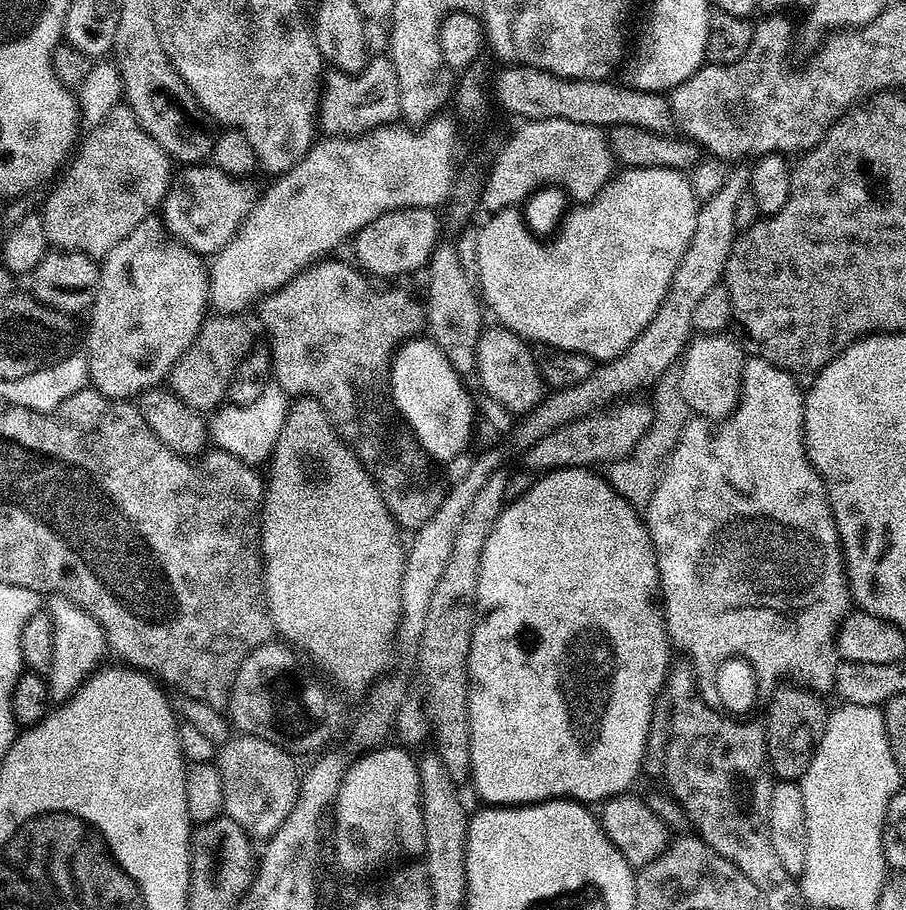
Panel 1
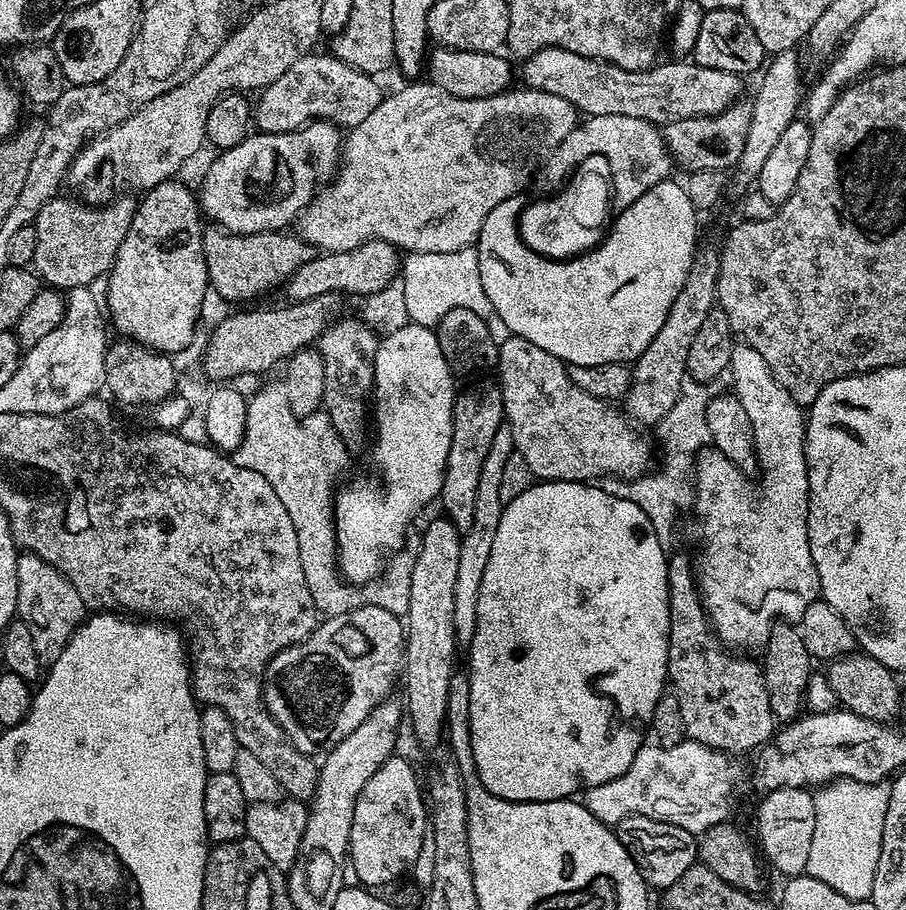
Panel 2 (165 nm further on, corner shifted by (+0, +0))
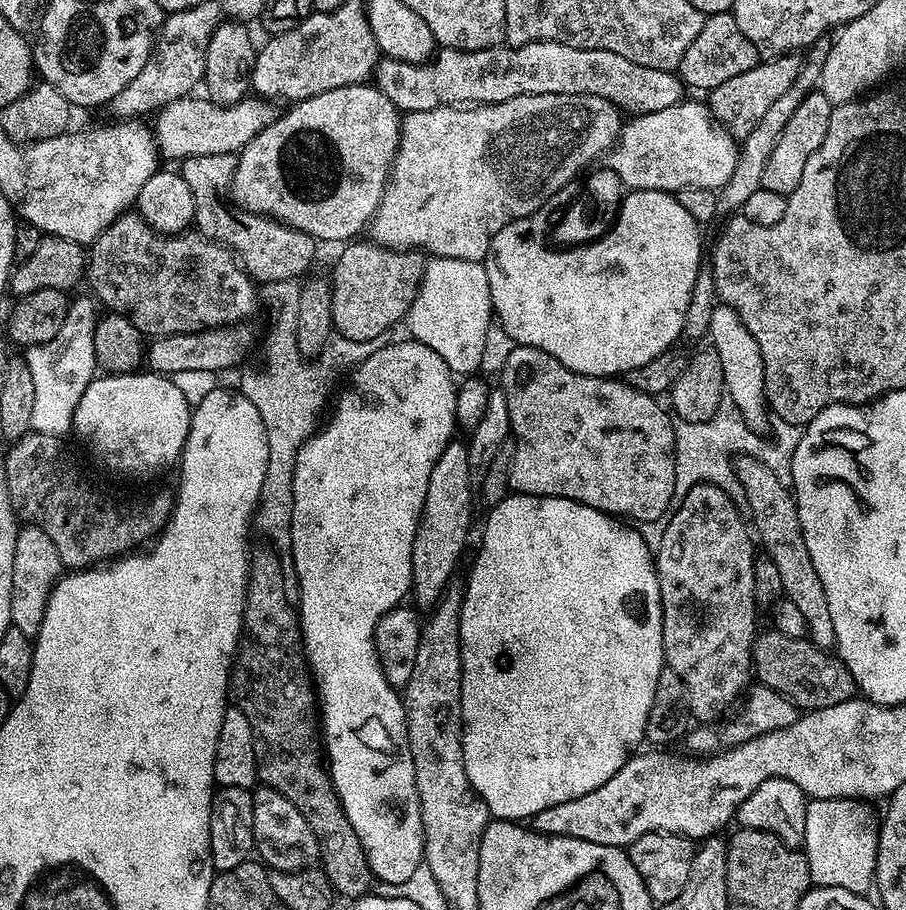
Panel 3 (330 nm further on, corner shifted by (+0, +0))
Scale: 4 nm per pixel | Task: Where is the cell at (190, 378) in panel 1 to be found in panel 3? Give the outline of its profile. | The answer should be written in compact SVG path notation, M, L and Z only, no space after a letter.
M348 242L343 245L336 265L330 271L332 282L332 326L339 335L355 340L381 339L383 332L388 332L396 323L405 319L411 303L418 294L423 280L426 263L425 253L419 250L401 250L398 248L383 248L381 244L367 242Z

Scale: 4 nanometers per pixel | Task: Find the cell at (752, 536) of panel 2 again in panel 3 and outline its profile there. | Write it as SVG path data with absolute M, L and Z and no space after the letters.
M717 303L714 314L710 314L710 326L707 339L711 347L716 349L722 361L724 375L724 391L729 396L749 426L761 429L766 412L764 399L764 367L762 366L762 350L758 350L758 342L754 342L754 334L746 330L746 322L738 318L736 311L730 306Z

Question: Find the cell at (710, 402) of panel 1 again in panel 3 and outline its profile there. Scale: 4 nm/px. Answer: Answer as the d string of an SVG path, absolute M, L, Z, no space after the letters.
M736 456L734 471L738 482L742 482L742 490L746 490L747 515L750 517L751 527L758 540L760 535L760 540L764 543L763 555L772 560L774 566L778 566L784 596L790 602L794 602L794 606L798 606L798 611L808 627L807 639L811 640L817 648L835 649L834 621L830 619L826 590L822 590L818 570L814 570L810 550L806 550L806 538L802 534L796 498L791 487L783 485L774 471L768 469L762 462L756 461L754 457Z

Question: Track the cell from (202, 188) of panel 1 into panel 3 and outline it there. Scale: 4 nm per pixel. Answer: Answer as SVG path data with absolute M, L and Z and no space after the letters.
M371 83L351 84L338 90L326 90L326 94L311 96L305 100L293 103L288 113L277 115L273 124L263 128L258 135L250 141L246 147L240 149L236 156L236 169L232 175L232 187L230 196L243 211L256 212L259 216L267 216L278 220L289 228L297 228L300 232L312 237L317 242L323 240L340 240L339 242L352 242L357 239L360 231L367 229L372 223L372 215L378 210L380 199L384 189L388 187L392 163L396 152L400 149L400 122L402 113L400 109L386 98L386 94L379 92Z

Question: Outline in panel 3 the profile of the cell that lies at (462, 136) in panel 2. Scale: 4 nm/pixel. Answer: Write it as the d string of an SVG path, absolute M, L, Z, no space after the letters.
M534 94L510 98L501 104L477 104L475 106L445 106L434 110L409 112L400 122L400 149L392 163L392 171L388 187L384 189L378 210L372 215L370 225L371 239L383 248L401 250L419 250L429 257L445 256L448 259L468 259L487 261L490 242L502 226L510 226L518 218L532 216L541 211L544 203L555 192L560 192L583 168L591 169L600 155L607 153L620 139L622 127L621 109L614 107L606 98L598 98L594 94Z

